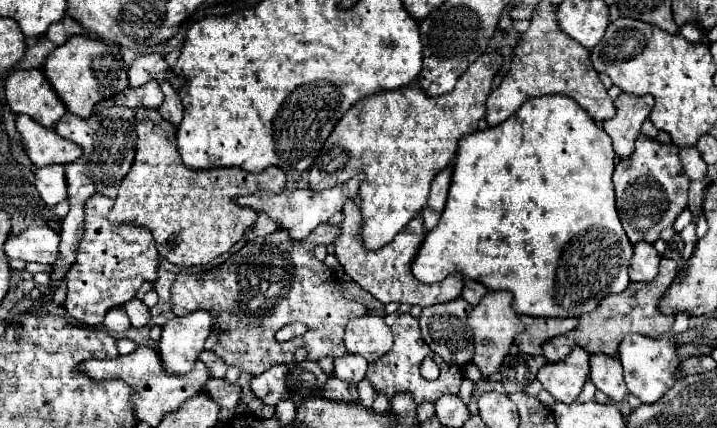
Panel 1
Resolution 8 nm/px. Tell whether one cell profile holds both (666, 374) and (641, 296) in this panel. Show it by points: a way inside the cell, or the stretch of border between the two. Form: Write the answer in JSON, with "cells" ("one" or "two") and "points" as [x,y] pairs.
{"cells":"two","points":[[618,356],[619,345],[627,335],[638,333],[645,337],[657,338],[673,328],[676,320],[675,316]]}

